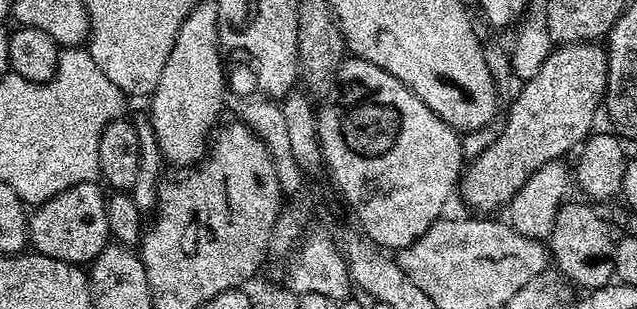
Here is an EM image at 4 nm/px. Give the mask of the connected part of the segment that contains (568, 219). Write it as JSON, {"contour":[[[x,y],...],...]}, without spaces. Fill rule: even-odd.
{"contour":[[[564,202],[559,209],[556,222],[549,238],[549,257],[554,268],[559,271],[575,287],[583,291],[601,289],[612,284],[615,277],[615,241],[611,237],[611,229],[603,222],[601,214],[590,204]]]}

